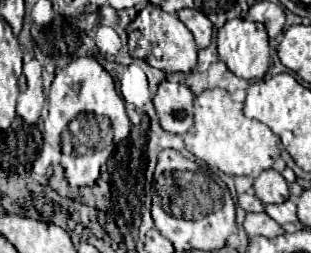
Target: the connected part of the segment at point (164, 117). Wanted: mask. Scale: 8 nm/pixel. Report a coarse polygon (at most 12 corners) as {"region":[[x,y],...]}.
{"region":[[164,80],[154,96],[160,126],[186,134],[194,124],[190,88]]}

